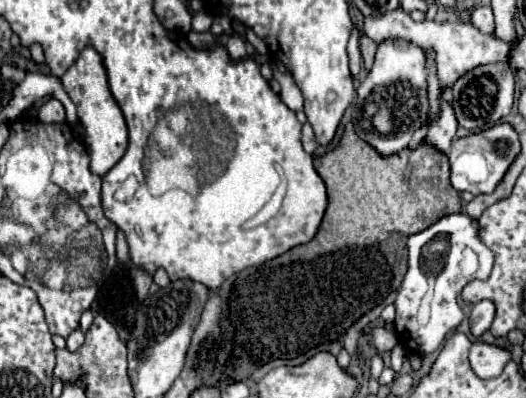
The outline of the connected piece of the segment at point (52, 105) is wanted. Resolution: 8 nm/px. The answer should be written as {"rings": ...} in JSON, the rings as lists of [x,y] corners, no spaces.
{"rings":[[[50,99],[46,101],[46,105],[42,105],[38,111],[36,111],[38,119],[42,123],[66,123],[66,111],[64,111],[64,105],[56,99]]]}

